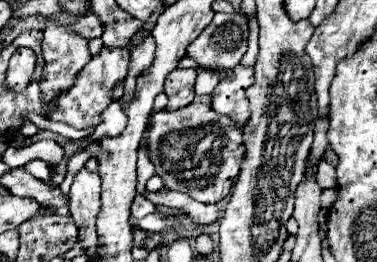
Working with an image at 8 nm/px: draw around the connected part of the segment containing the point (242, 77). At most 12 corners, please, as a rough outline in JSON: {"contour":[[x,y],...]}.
{"contour":[[253,68],[219,70],[211,106],[231,116],[235,126],[249,118],[245,90],[253,84]]}

